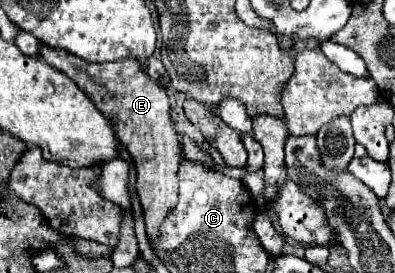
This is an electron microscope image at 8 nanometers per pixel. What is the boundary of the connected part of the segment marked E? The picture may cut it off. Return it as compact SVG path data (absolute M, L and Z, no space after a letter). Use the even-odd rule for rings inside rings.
M43 44L39 54L47 64L65 72L87 92L95 106L99 106L101 114L113 122L121 146L137 160L137 192L145 214L147 236L149 240L155 240L159 236L159 222L163 222L171 206L175 206L175 174L183 160L181 138L169 118L169 98L165 90L153 82L133 58L127 58L127 62L103 62L103 66L91 66L91 62L71 58L65 50L51 50Z

